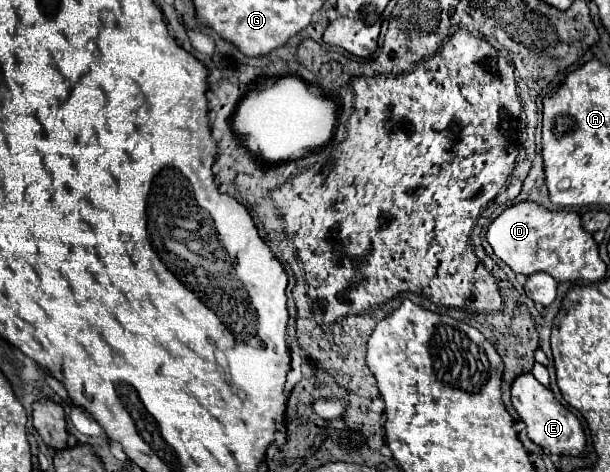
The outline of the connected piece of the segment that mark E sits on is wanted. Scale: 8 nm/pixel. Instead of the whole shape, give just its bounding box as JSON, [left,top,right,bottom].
[511,374,585,456]

